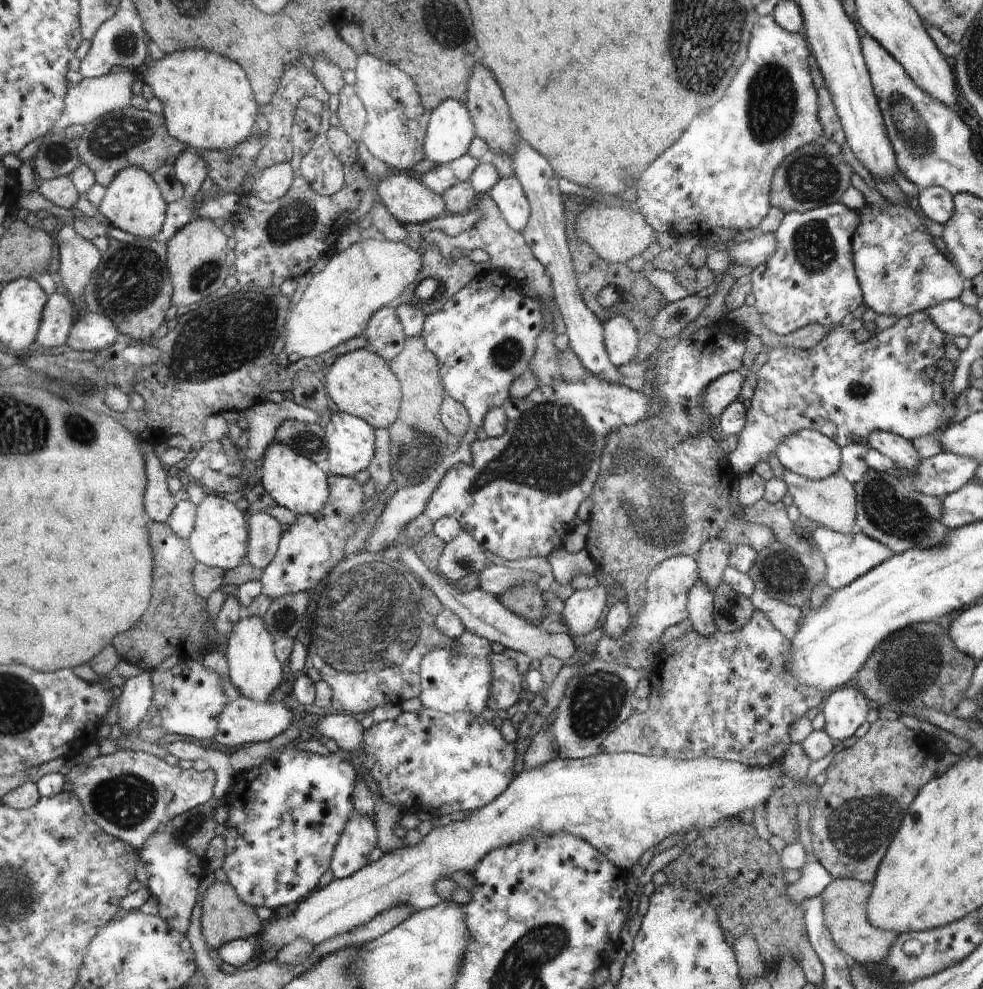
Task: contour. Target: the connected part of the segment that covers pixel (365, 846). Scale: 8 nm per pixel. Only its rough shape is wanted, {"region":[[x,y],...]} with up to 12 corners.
{"region":[[353,812],[332,860],[334,879],[362,870],[376,846],[374,822]]}

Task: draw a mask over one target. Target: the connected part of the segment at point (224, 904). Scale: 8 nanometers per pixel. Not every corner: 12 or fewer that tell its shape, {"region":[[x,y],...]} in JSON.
{"region":[[217,882],[204,897],[203,932],[217,955],[254,940],[262,922],[234,885]]}

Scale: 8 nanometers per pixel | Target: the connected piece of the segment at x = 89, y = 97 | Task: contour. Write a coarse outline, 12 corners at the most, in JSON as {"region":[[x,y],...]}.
{"region":[[137,71],[85,78],[51,132],[130,108]]}

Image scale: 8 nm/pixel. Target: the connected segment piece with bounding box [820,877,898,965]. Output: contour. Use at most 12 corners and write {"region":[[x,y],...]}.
{"region":[[837,877],[820,894],[840,952],[887,960],[898,938],[867,915],[873,883]]}

